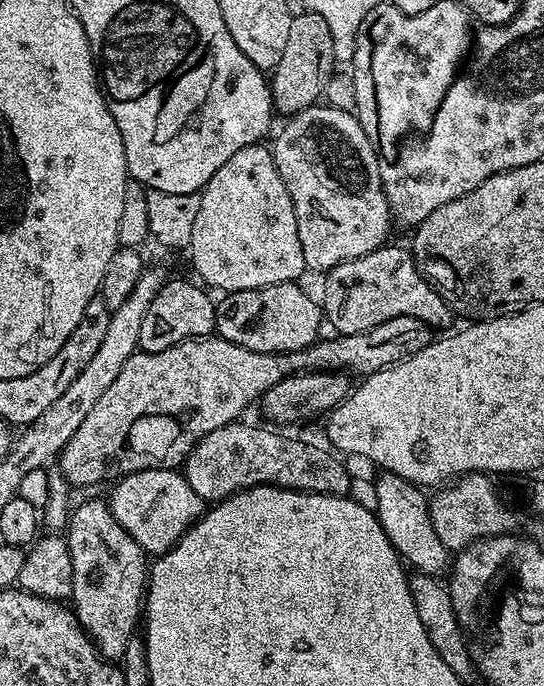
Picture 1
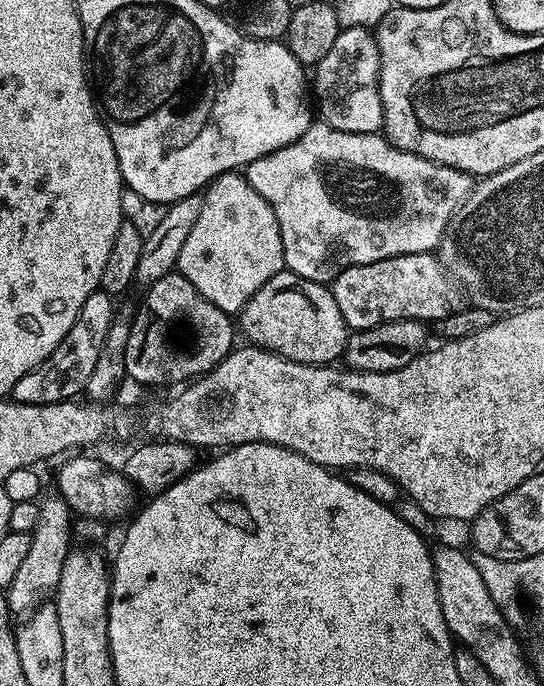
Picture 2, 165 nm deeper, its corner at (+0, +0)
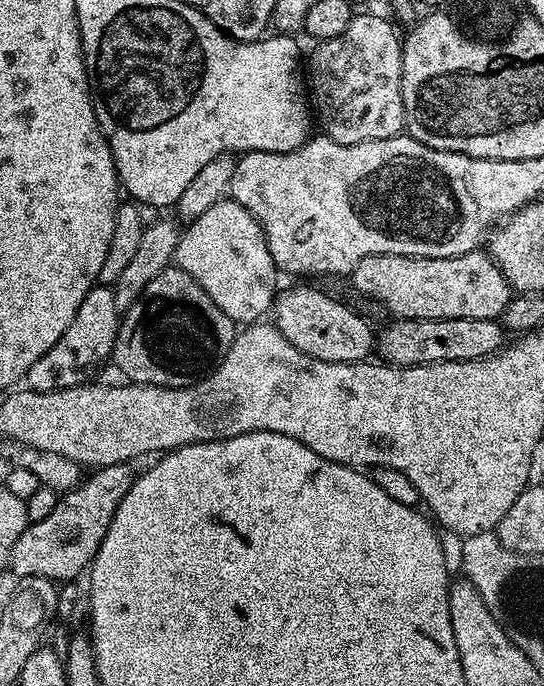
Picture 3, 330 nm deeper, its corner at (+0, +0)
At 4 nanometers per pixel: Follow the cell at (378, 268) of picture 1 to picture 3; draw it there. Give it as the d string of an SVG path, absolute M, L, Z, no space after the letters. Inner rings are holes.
M477 250L450 258L374 254L362 258L350 273L362 292L381 300L394 317L407 320L496 320L503 317L514 289L487 251Z

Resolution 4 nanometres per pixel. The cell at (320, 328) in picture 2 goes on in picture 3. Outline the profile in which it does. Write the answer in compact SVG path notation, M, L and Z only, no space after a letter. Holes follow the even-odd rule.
M296 288L277 295L274 300L274 323L289 342L306 355L322 362L354 364L364 362L374 352L374 328L358 313L314 288Z

